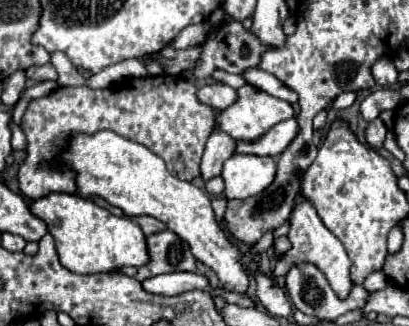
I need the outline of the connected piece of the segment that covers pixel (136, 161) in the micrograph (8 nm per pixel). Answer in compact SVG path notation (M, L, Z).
M99 130L95 134L83 134L77 132L69 138L67 146L63 148L61 154L55 156L53 162L49 162L53 168L59 170L71 170L75 172L75 182L77 182L77 194L83 198L91 198L91 196L99 196L103 200L107 200L111 206L121 208L127 216L153 216L161 222L165 222L169 226L169 230L173 230L177 236L181 236L181 240L185 240L193 252L193 256L201 262L205 262L219 278L221 286L225 290L237 292L237 294L245 294L249 288L249 276L245 272L245 266L241 264L241 252L227 240L225 232L221 230L221 226L215 222L213 218L213 208L211 208L211 200L209 196L199 190L197 186L193 186L191 182L179 180L175 178L167 168L165 162L153 154L149 148L145 148L143 144L131 142L123 136L119 136L113 130Z

